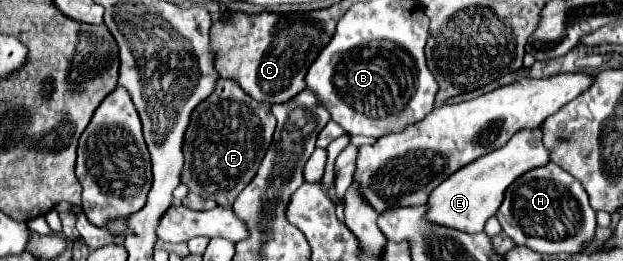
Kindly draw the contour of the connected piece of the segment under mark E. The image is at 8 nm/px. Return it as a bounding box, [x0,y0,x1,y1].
[428,128,550,234]

